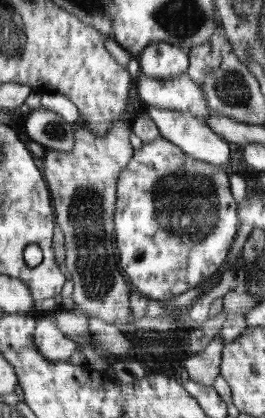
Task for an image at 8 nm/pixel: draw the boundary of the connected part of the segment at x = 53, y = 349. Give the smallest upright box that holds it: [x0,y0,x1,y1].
[34,313,85,361]

